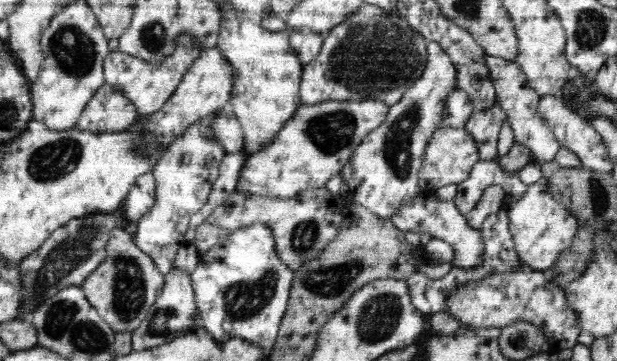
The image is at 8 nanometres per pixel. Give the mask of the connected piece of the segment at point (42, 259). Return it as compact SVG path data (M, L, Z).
M122 206L112 212L96 211L70 220L66 226L54 230L38 250L26 256L19 264L21 280L20 313L16 319L32 318L39 303L58 294L69 286L83 286L86 277L106 258L106 243L114 227L128 225L122 214Z

